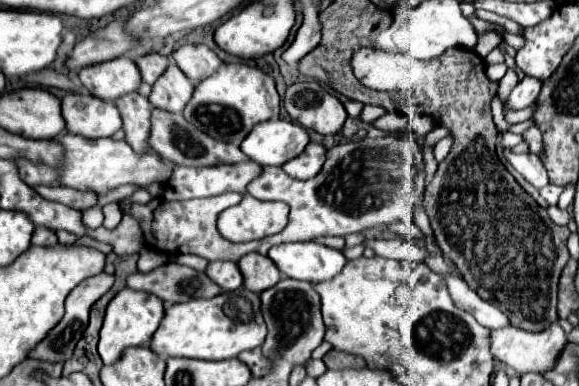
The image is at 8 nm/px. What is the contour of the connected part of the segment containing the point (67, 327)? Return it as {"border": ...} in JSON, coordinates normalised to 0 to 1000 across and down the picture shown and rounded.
{"border":[[[173,707],[159,723],[149,723],[145,733],[138,733],[135,744],[128,744],[121,754],[121,764],[114,769],[114,811],[111,821],[104,826],[104,837],[48,915],[48,930],[62,930],[69,940],[114,940],[124,915],[128,915],[128,899],[131,889],[138,883],[149,842],[152,842],[152,811],[155,811],[155,795],[162,790],[162,780],[169,780],[197,733],[197,718],[193,712],[183,712],[183,707]]]}

